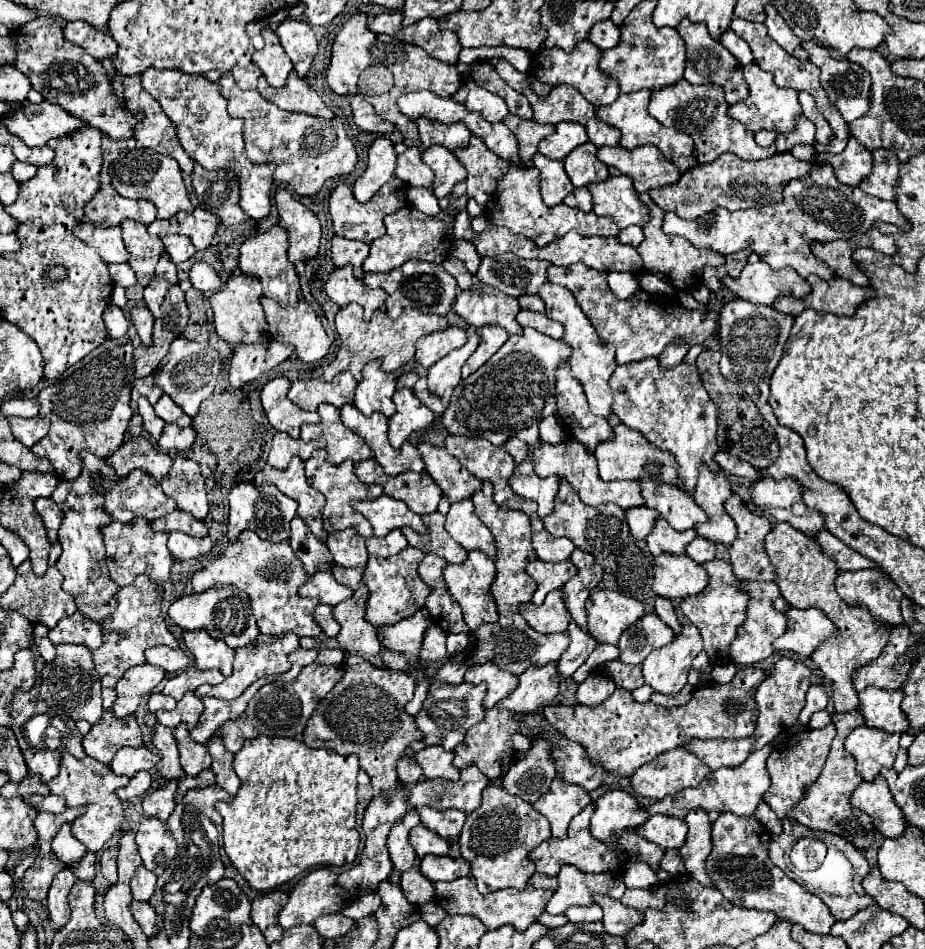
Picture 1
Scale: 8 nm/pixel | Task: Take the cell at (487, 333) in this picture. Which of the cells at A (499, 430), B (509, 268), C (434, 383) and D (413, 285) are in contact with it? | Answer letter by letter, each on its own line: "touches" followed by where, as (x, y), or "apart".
A: touches (488, 358)
B: apart
C: touches (473, 352)
D: apart

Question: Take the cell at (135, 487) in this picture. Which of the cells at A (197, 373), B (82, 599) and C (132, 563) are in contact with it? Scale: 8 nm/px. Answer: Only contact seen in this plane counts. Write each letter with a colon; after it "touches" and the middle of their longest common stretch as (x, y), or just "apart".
A: apart
B: touches (105, 507)
C: touches (132, 518)

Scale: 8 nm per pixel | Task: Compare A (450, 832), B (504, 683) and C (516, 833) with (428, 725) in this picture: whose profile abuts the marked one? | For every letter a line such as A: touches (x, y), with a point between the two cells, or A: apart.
A: apart
B: touches (484, 692)
C: apart

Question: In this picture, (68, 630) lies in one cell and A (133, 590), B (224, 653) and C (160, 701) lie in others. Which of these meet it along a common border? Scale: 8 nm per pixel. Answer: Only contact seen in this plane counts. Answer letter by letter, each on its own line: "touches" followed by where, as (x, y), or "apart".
A: touches (101, 638)
B: apart
C: apart

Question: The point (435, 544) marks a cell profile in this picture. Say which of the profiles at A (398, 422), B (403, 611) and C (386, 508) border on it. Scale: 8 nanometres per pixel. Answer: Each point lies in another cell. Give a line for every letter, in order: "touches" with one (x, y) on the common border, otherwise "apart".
A: apart
B: touches (417, 548)
C: touches (414, 530)

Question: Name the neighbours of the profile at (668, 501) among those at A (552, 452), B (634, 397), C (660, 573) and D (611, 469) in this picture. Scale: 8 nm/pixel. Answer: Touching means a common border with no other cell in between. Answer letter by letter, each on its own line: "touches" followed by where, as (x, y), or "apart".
A: touches (642, 493)
B: touches (683, 490)
C: apart
D: touches (658, 482)

